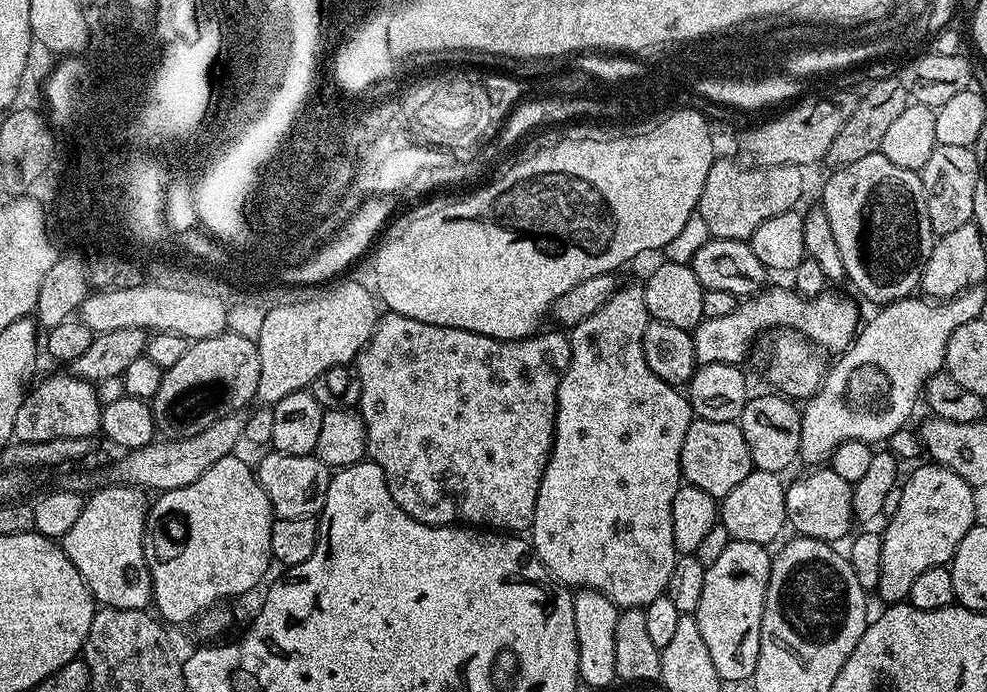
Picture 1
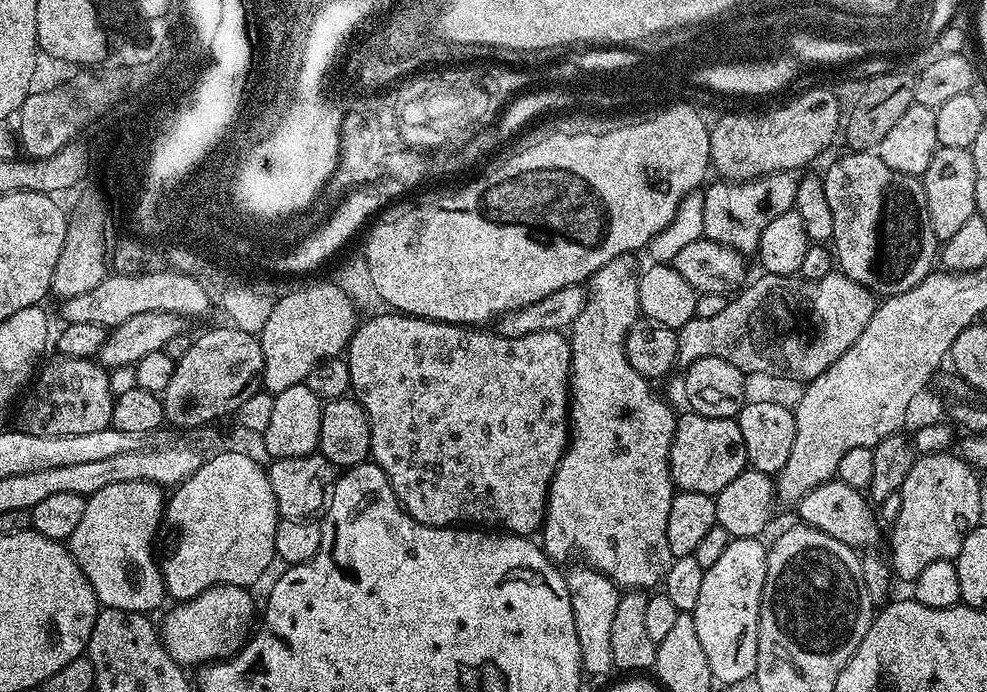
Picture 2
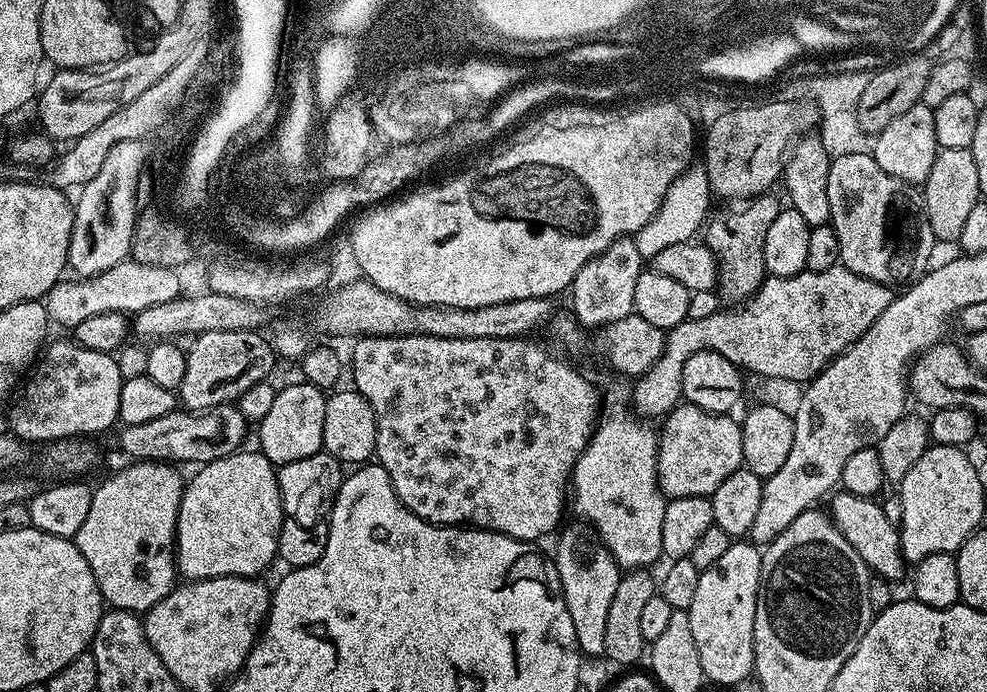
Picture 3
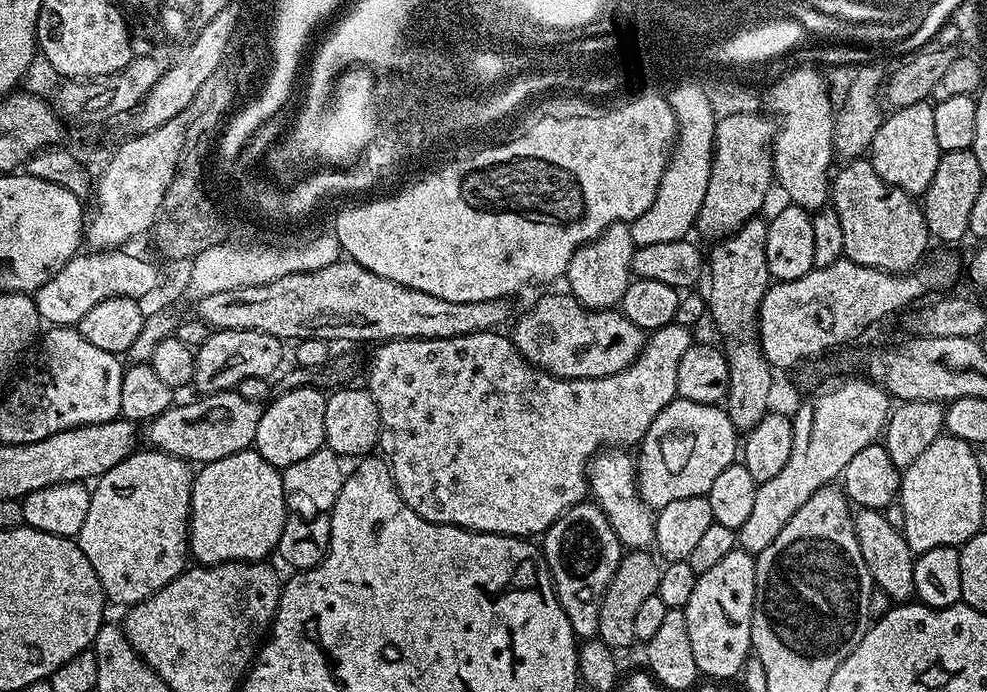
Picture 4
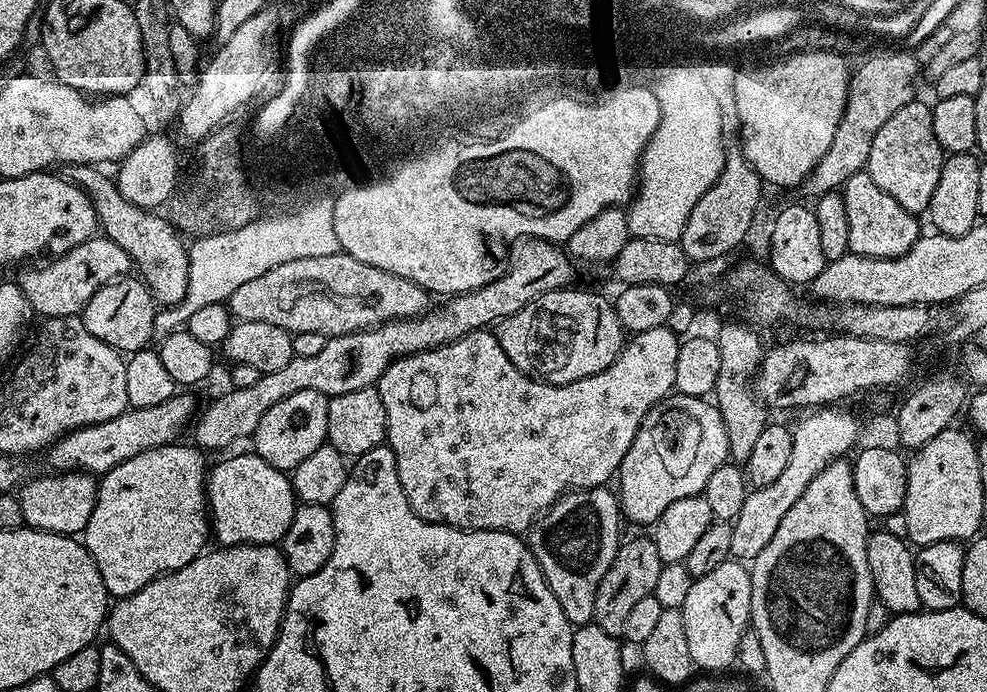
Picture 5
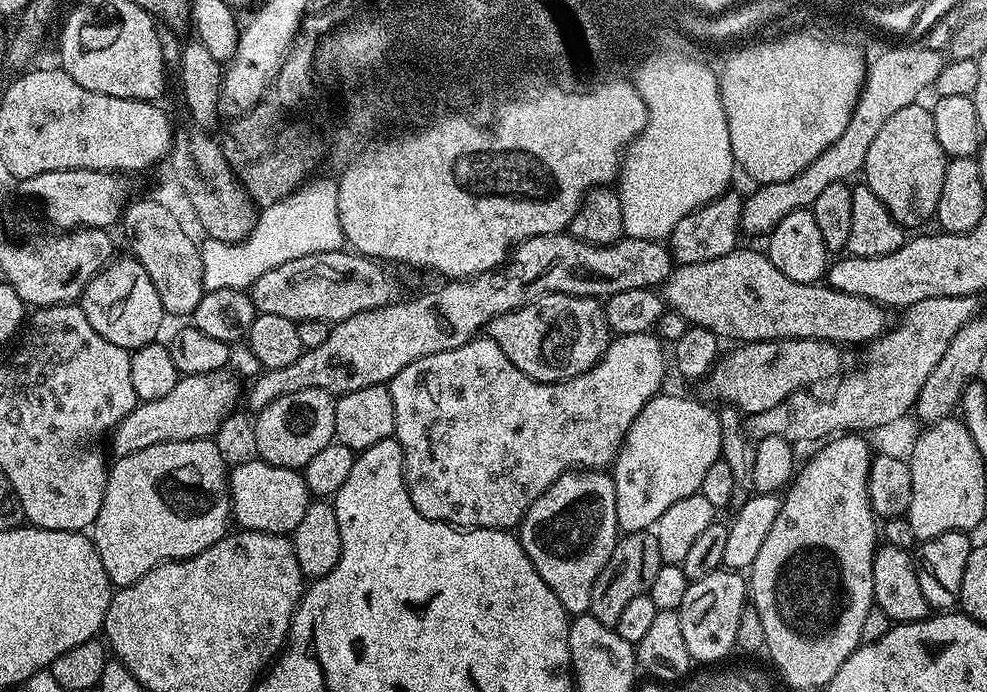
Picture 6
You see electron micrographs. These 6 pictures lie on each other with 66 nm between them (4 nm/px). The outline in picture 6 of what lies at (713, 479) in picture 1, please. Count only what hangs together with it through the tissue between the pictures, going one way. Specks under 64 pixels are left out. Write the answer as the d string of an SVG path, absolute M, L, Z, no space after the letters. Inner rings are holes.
M664 395L651 396L646 406L642 406L610 468L616 487L616 526L624 534L651 529L656 520L662 518L662 513L674 506L674 502L697 495L702 478L706 478L706 470L720 459L720 417L717 409L707 408L702 401L691 400L688 396Z

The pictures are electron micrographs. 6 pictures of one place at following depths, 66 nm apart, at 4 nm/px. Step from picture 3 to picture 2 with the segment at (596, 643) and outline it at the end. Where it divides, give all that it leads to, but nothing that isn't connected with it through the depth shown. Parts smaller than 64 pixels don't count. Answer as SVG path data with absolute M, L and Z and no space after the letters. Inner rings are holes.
M576 566L576 568L571 573L570 571L567 573L566 579L568 581L568 589L570 590L570 606L574 610L574 630L578 630L578 646L580 647L580 666L581 669L585 673L588 672L592 676L604 676L607 672L611 673L613 671L612 663L614 662L614 654L610 654L610 633L612 628L614 627L614 614L618 611L618 602L620 601L620 597L622 595L621 589L616 587L614 581L607 576L606 574L602 574L596 568L589 568L587 566Z

